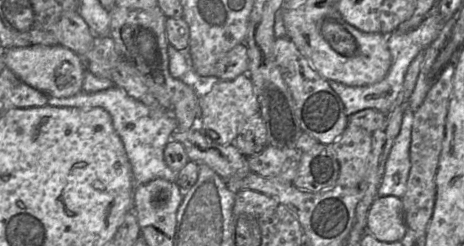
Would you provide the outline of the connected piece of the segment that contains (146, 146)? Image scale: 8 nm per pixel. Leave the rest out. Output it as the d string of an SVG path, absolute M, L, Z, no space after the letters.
M113 86L95 93L80 93L66 98L49 97L47 105L54 107L76 107L88 110L100 107L106 110L112 119L115 131L124 145L129 159L133 181L136 185L148 183L154 179L176 182L177 173L172 171L164 160L164 149L177 130L178 123L171 111L160 107L148 107L130 97L123 89Z

